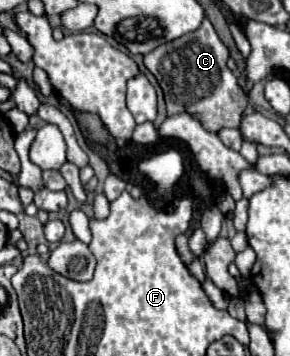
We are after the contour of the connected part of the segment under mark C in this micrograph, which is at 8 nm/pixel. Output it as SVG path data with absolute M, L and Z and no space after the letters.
M205 17L201 27L155 47L145 55L145 67L155 75L163 89L167 115L189 113L207 129L217 133L223 127L239 127L241 115L249 103L237 77L227 69L229 51L217 37L211 21Z

